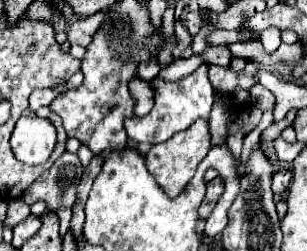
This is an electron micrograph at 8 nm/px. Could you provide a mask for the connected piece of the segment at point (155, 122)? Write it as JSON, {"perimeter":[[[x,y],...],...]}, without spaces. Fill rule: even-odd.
{"perimeter":[[[203,63],[201,67],[198,67],[187,77],[179,79],[179,81],[173,81],[173,83],[167,83],[167,81],[161,81],[159,77],[155,77],[151,81],[151,87],[155,91],[155,105],[151,109],[149,115],[145,117],[131,117],[127,119],[127,135],[137,141],[137,143],[149,143],[149,145],[155,145],[155,143],[163,143],[167,141],[171,135],[187,129],[195,119],[203,117],[203,119],[209,119],[209,111],[211,111],[211,105],[213,105],[213,87],[209,83],[209,77],[207,77],[207,65]]]}

